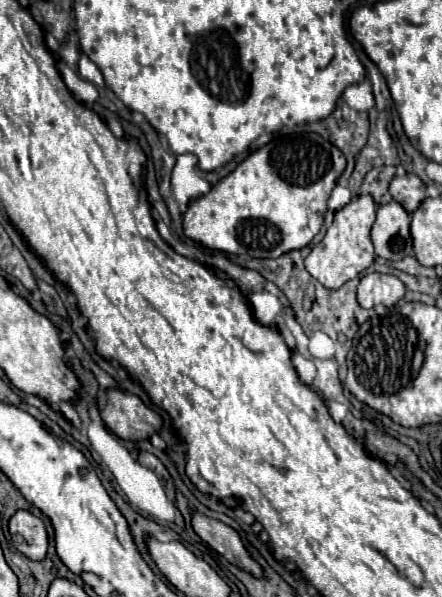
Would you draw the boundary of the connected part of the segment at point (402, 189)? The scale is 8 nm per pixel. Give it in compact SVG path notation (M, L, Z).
M406 173L404 177L394 177L390 181L390 195L408 211L416 211L418 205L424 201L426 197L426 187L424 183L414 175L414 173Z

